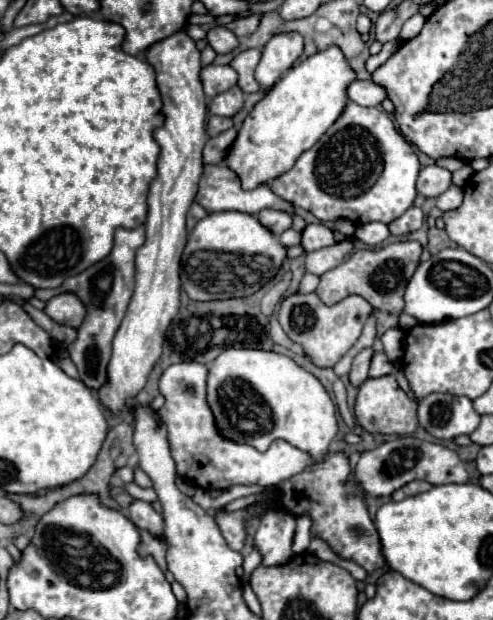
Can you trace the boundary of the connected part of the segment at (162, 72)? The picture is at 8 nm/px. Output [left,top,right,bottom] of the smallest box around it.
[99,32,207,412]

